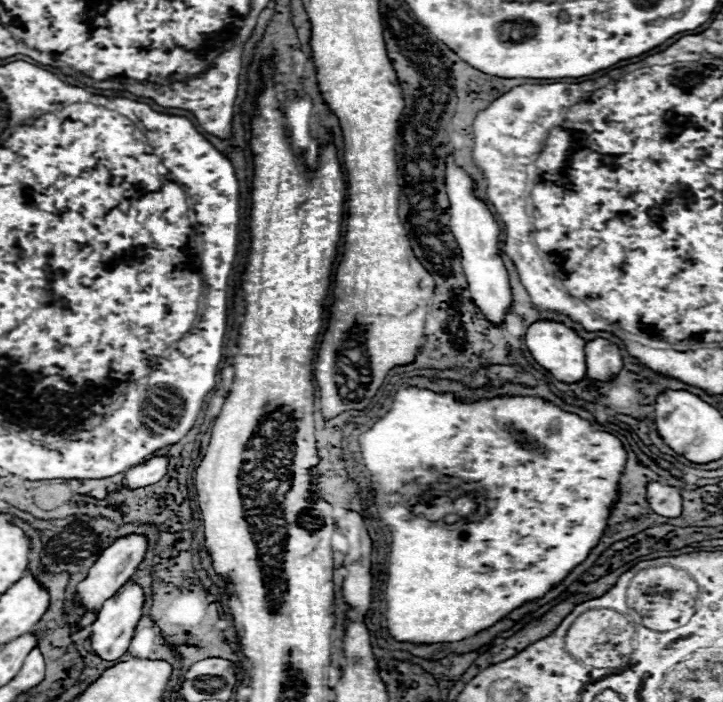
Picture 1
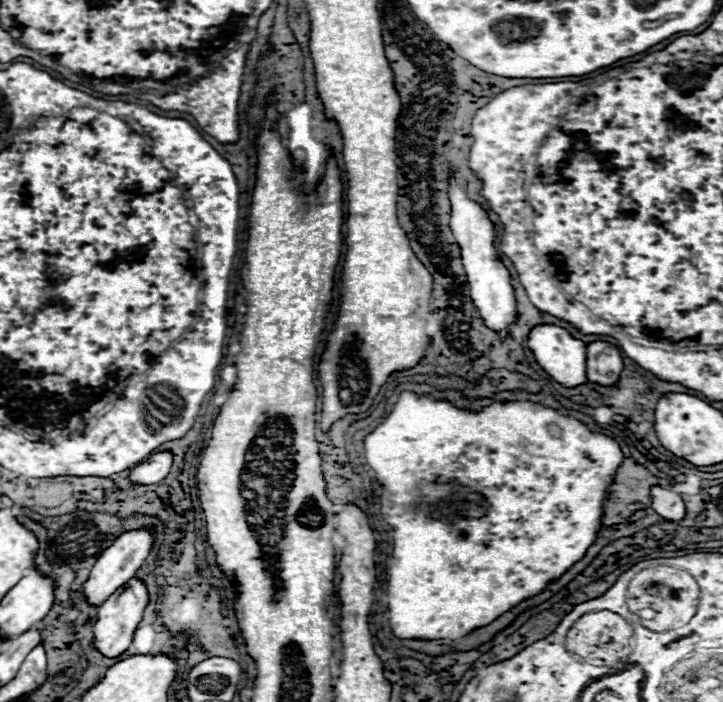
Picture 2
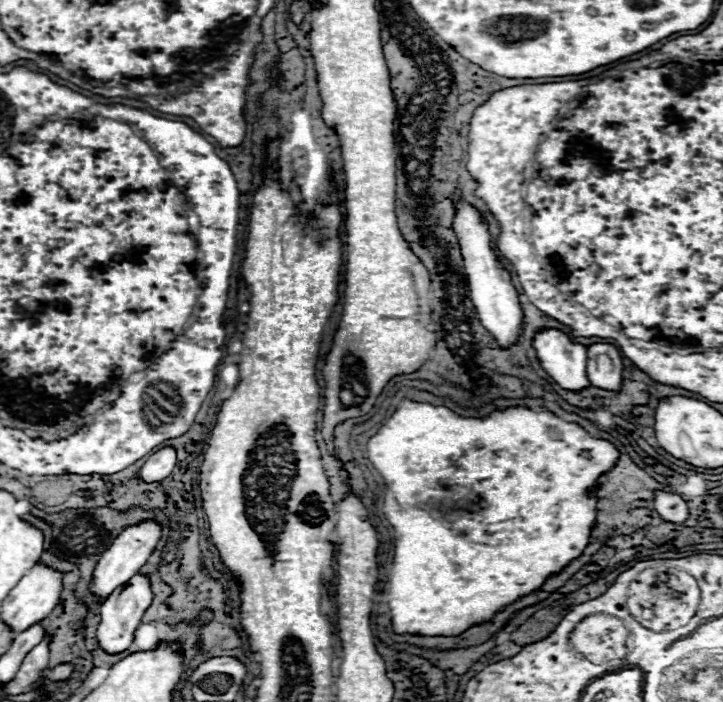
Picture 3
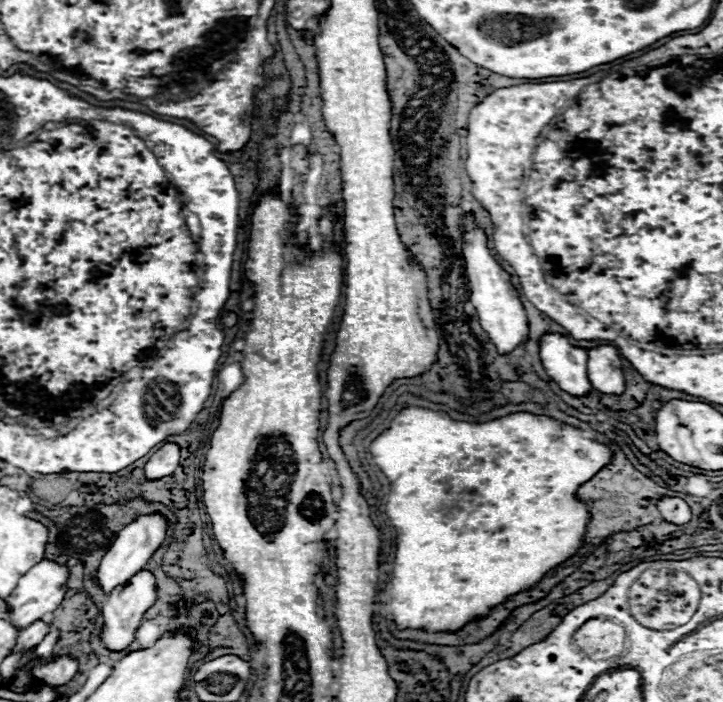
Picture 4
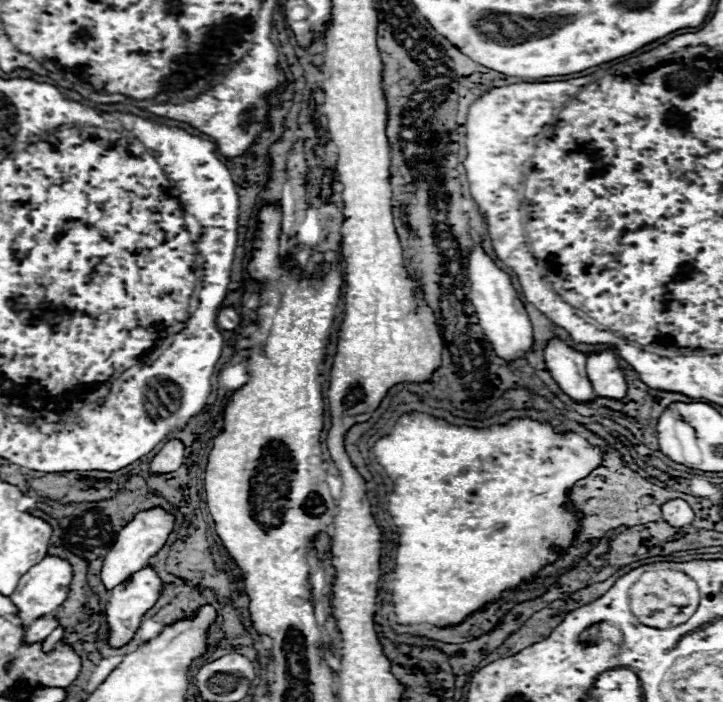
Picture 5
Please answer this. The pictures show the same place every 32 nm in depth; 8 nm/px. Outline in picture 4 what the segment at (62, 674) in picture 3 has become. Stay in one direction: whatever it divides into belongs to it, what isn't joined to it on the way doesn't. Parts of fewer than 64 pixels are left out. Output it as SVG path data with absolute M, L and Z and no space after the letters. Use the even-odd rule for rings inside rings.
M62 658L62 660L48 662L46 666L36 668L34 676L44 684L60 686L60 684L68 684L76 672L78 672L78 662L70 658Z

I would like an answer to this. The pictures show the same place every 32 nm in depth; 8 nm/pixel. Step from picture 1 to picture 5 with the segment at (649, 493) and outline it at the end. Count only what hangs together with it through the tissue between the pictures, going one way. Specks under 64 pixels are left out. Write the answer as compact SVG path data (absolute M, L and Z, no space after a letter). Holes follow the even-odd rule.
M674 498L674 500L666 500L666 502L662 504L662 518L664 518L668 524L672 524L672 526L682 528L682 526L692 524L694 512L692 512L692 508L688 506L688 502L684 502L684 500L680 500L680 498Z

